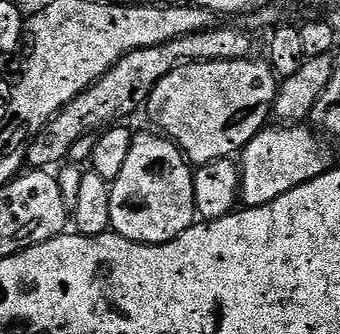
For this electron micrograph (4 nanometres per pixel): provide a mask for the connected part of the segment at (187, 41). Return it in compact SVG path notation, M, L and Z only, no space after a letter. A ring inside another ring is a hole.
M218 25L195 35L181 35L178 39L152 45L148 49L136 49L120 57L120 61L116 61L113 69L104 73L104 77L97 79L91 87L84 89L80 97L76 97L69 105L63 107L60 114L39 133L37 139L31 142L30 149L26 153L27 164L34 169L50 169L53 168L53 163L61 164L82 135L87 132L97 132L113 124L117 120L114 119L117 115L130 115L137 107L139 110L150 98L152 89L156 89L159 81L168 77L172 69L183 67L185 63L251 58L249 39L251 36L245 30L242 31Z

